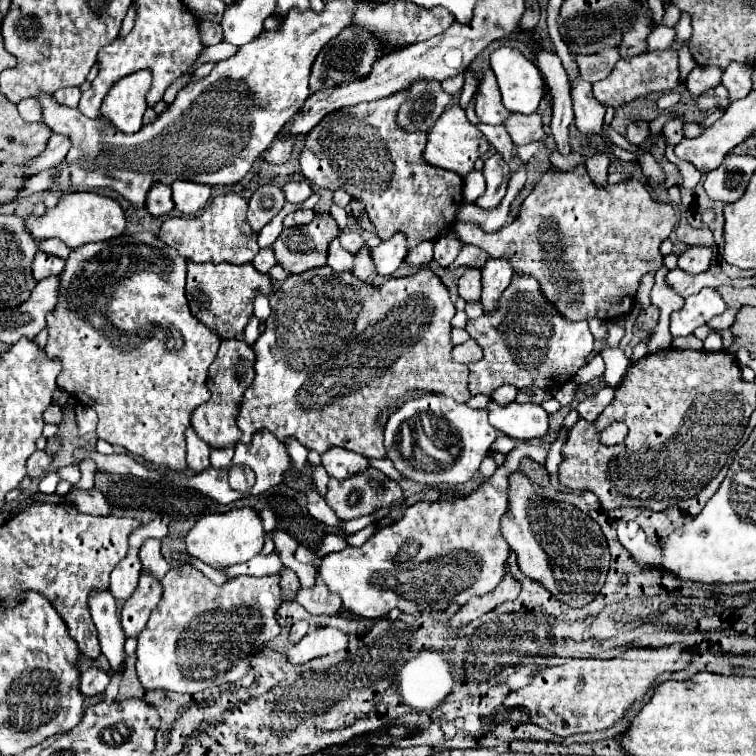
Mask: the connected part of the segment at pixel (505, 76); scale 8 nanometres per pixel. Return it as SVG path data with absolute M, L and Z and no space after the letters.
M498 47L490 55L490 67L498 79L502 105L512 113L534 113L546 95L544 77L520 49Z

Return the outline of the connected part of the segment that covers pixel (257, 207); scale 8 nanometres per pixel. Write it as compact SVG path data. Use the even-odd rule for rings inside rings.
M260 185L248 201L248 223L254 231L260 231L274 215L280 213L286 199L280 187Z

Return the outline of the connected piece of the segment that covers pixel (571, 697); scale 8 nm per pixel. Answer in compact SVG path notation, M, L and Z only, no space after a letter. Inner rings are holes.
M680 645L668 647L628 647L620 657L614 659L582 659L566 665L556 665L538 671L532 683L512 691L504 707L524 709L530 723L536 723L560 737L574 733L600 731L616 725L624 719L626 709L640 703L648 689L654 685L656 677L664 671L680 671L688 667L692 651L680 651Z

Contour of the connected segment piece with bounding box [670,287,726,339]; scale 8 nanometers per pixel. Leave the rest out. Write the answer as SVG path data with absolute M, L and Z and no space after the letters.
M704 287L700 293L690 295L682 309L672 311L670 315L670 333L672 337L688 337L700 325L706 325L712 317L726 311L726 301L716 289Z

